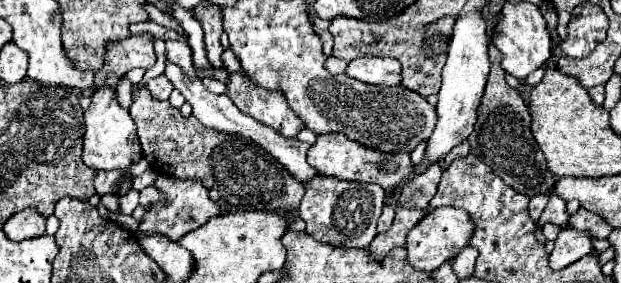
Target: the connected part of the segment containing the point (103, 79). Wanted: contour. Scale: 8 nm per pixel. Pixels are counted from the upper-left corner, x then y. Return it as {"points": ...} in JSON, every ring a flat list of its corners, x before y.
{"points":[[150,32,128,36,120,42,108,46,108,58,104,60,102,70,94,72,94,84,116,88,118,80,132,68,150,68,156,62,156,52]]}

